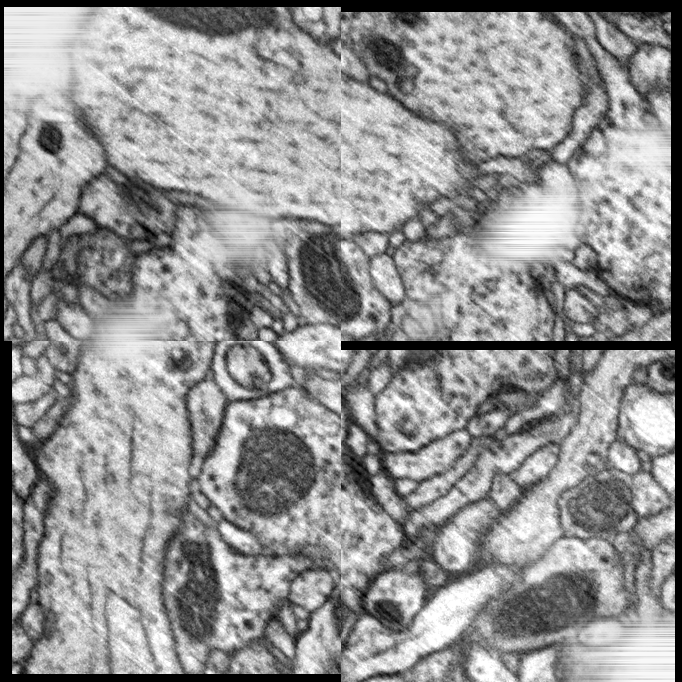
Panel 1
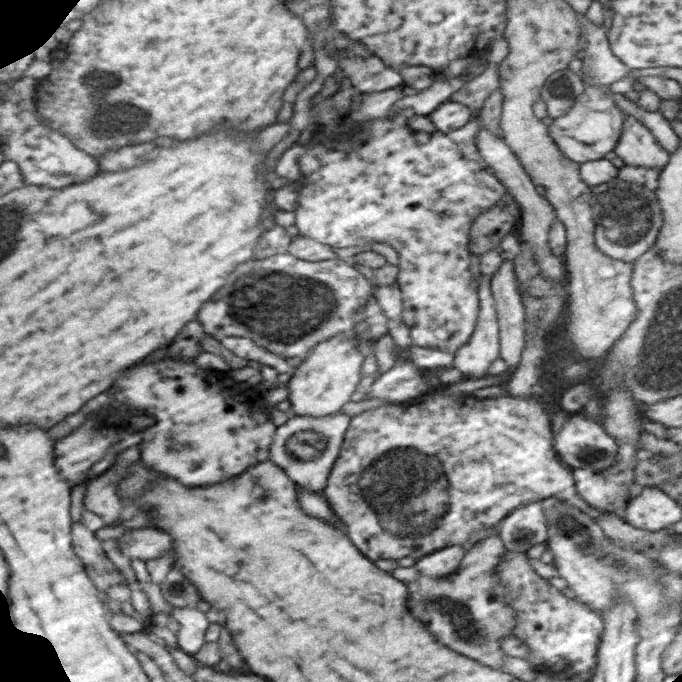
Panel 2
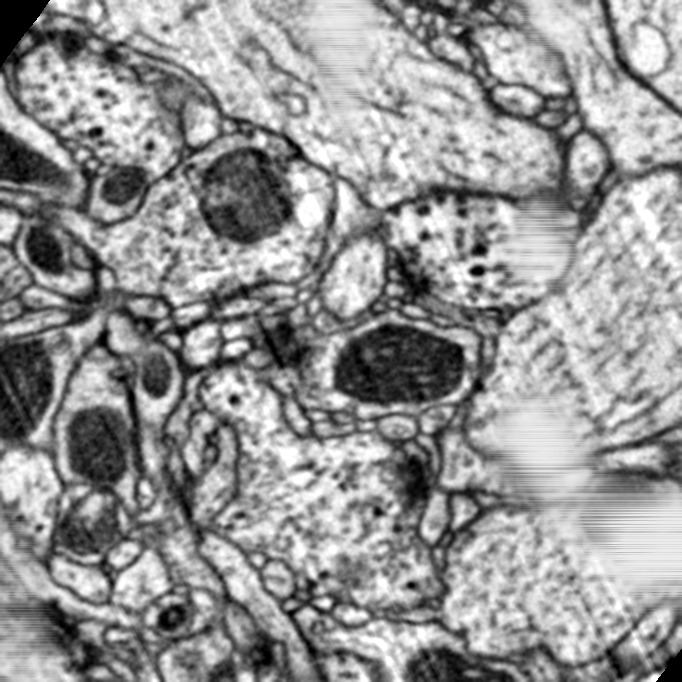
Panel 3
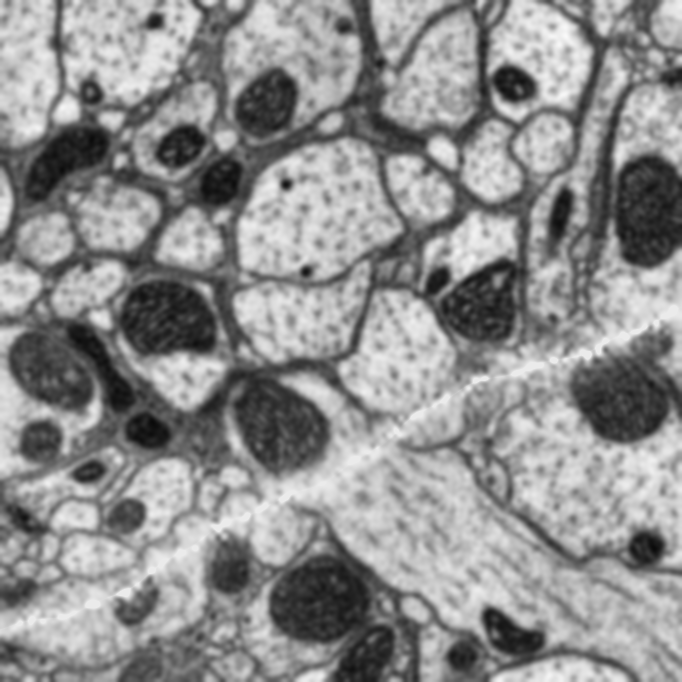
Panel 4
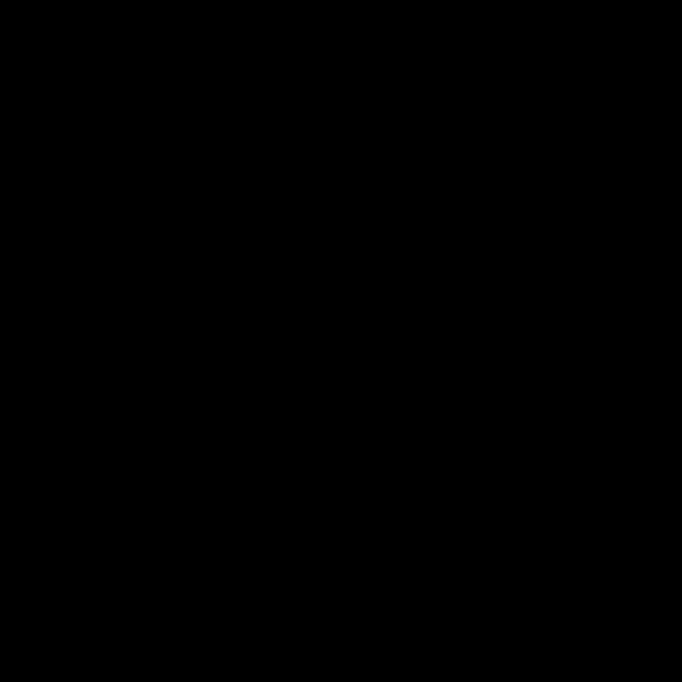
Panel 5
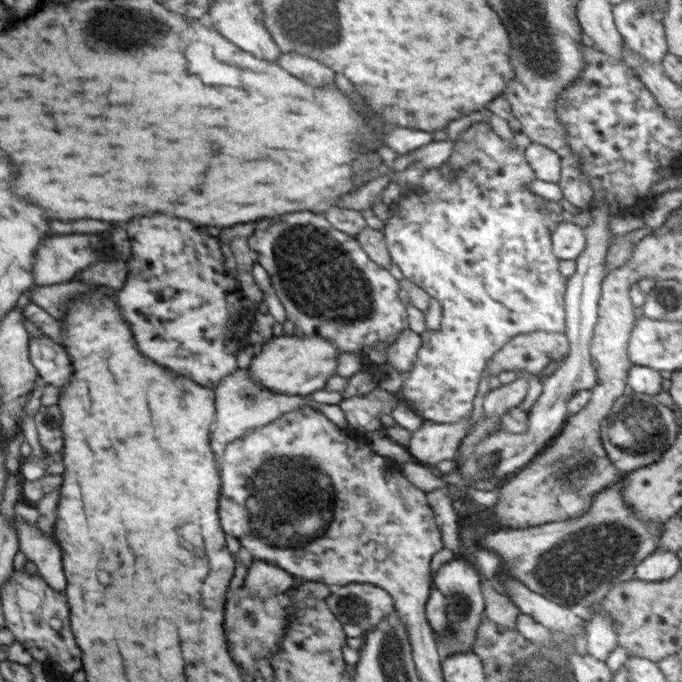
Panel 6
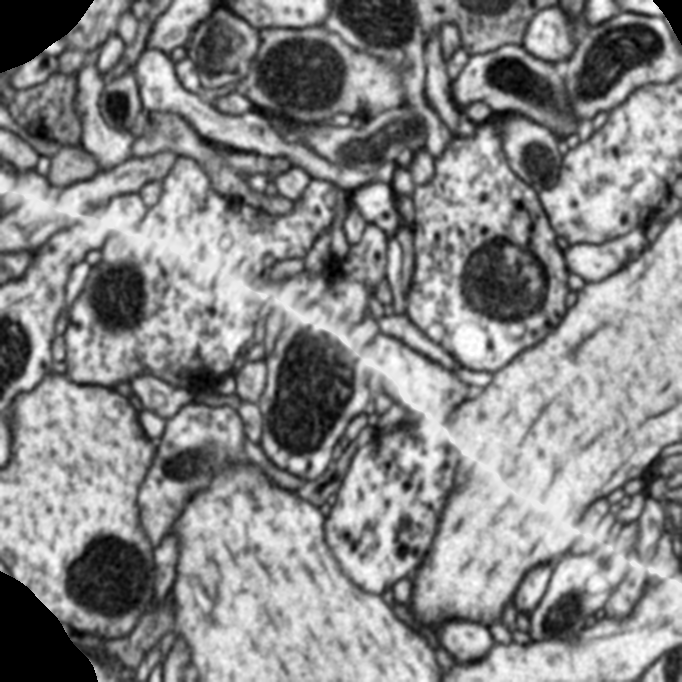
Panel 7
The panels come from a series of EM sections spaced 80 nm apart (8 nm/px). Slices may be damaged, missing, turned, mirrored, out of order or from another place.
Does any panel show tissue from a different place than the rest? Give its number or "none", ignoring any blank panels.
4

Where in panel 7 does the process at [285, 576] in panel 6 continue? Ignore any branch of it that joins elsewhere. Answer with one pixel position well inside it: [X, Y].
[592, 262]

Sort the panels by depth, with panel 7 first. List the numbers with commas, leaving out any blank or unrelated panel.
7, 3, 6, 2, 1

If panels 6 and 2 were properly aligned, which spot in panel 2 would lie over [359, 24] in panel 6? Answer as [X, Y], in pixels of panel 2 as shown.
[147, 90]

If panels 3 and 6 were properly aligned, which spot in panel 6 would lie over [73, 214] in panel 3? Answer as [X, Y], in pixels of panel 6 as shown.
[409, 630]

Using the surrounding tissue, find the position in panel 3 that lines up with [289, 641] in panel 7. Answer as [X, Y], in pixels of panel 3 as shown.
[642, 319]

